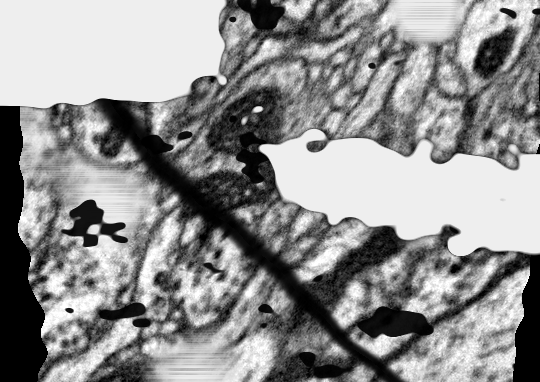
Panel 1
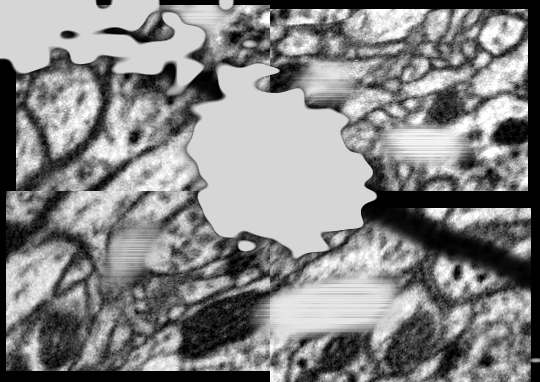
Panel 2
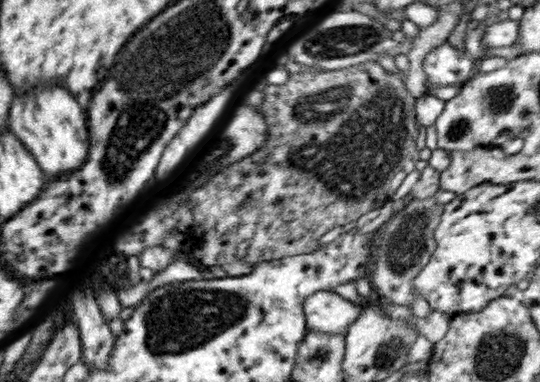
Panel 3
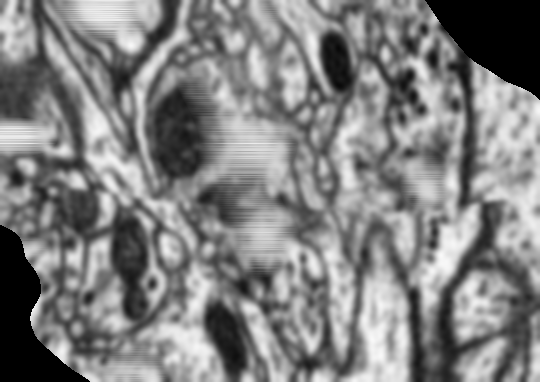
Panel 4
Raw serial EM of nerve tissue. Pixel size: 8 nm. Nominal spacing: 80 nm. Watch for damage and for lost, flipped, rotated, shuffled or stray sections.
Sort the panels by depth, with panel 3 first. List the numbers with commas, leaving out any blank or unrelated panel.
3, 2, 4, 1

